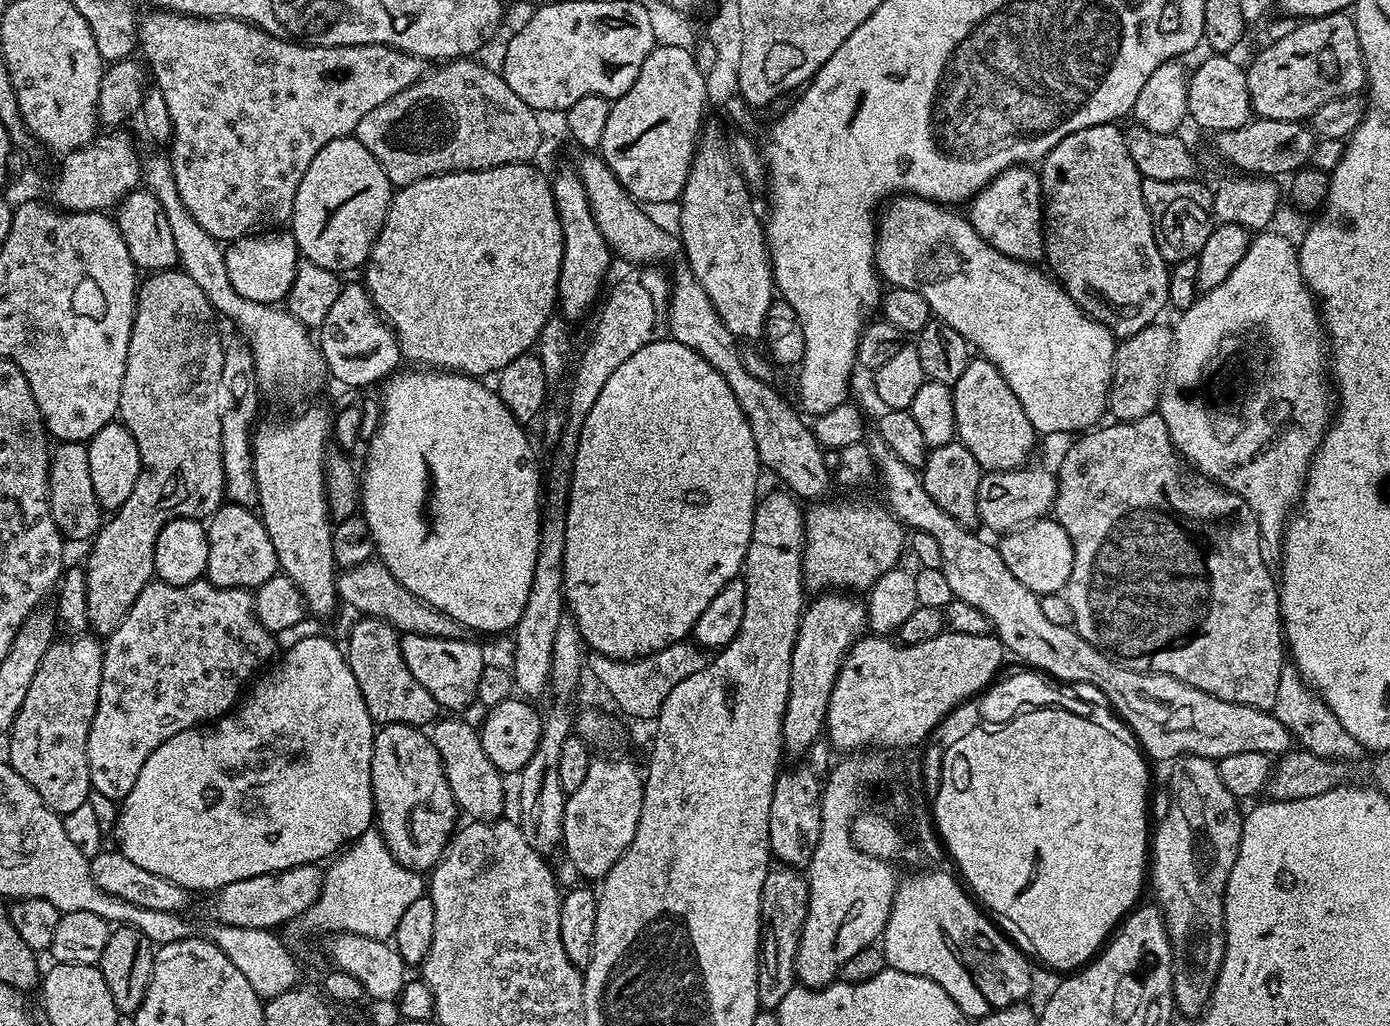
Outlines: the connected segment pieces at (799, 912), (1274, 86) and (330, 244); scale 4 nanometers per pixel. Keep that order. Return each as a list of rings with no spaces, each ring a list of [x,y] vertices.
[[[776,866],[766,874],[766,882],[762,882],[762,906],[760,907],[760,965],[758,966],[758,1002],[761,1009],[774,1010],[782,1002],[782,998],[786,998],[786,994],[790,994],[790,990],[797,987],[796,979],[796,955],[798,954],[798,942],[802,938],[802,926],[806,922],[806,914],[808,913],[808,882],[803,871],[797,870],[791,866]]]
[[[1347,11],[1326,14],[1325,16],[1313,16],[1305,19],[1303,22],[1297,23],[1296,28],[1286,38],[1279,38],[1277,41],[1265,43],[1265,45],[1265,48],[1253,58],[1252,65],[1247,65],[1246,68],[1248,89],[1250,90],[1250,98],[1252,99],[1252,111],[1261,120],[1274,118],[1275,120],[1298,120],[1304,122],[1312,117],[1322,106],[1326,106],[1326,102],[1330,102],[1334,98],[1342,98],[1343,96],[1355,96],[1365,87],[1364,55],[1358,42],[1358,30],[1356,29],[1355,19]]]
[[[355,135],[343,136],[334,142],[326,142],[318,154],[314,154],[314,162],[306,169],[306,175],[298,186],[298,194],[294,194],[294,210],[290,221],[292,237],[296,239],[296,248],[303,259],[314,266],[322,266],[337,274],[352,272],[368,263],[374,242],[384,225],[388,208],[392,205],[394,186],[386,178],[382,166],[356,140]]]

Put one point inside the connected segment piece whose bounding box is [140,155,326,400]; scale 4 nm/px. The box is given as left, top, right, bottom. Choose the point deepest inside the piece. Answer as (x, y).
(289, 364)

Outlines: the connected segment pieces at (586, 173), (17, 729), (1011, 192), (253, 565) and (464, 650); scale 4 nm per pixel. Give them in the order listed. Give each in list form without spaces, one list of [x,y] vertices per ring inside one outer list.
[[[584,154],[578,163],[578,171],[582,178],[582,186],[586,186],[586,198],[590,200],[590,210],[594,214],[594,222],[598,222],[598,230],[602,230],[602,238],[606,238],[609,248],[617,257],[632,260],[636,266],[656,266],[659,260],[668,260],[681,251],[682,245],[675,235],[672,236],[660,224],[655,224],[647,216],[645,209],[629,196],[618,178],[596,154]]]
[[[95,635],[60,638],[53,642],[6,736],[8,763],[42,794],[46,807],[61,814],[78,810],[78,806],[90,800],[92,783],[86,744],[98,706],[103,661],[104,644]]]
[[[1013,166],[1007,168],[1002,174],[994,177],[981,192],[976,193],[967,208],[966,215],[974,226],[974,230],[978,230],[980,237],[987,240],[990,246],[994,246],[994,250],[1007,256],[1013,256],[1015,260],[1029,262],[1044,260],[1044,191],[1040,185],[1039,175],[1031,167]]]
[[[225,502],[212,513],[210,519],[207,521],[206,527],[208,529],[208,561],[206,562],[206,579],[209,584],[218,586],[219,588],[247,588],[255,590],[262,586],[262,582],[270,582],[270,578],[277,575],[280,563],[278,562],[278,554],[274,554],[274,542],[270,542],[270,534],[266,530],[266,526],[261,522],[259,515],[247,504],[233,504]]]
[[[409,630],[400,637],[400,649],[402,658],[406,658],[406,666],[410,666],[410,674],[434,694],[441,709],[452,714],[460,714],[468,703],[476,700],[478,690],[478,678],[482,678],[482,670],[486,663],[486,657],[482,649],[476,645],[475,639],[455,640],[454,638],[442,638],[438,634],[423,636],[420,630]]]

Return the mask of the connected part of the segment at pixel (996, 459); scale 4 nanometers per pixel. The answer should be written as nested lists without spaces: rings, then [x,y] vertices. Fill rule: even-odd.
[[[983,358],[969,359],[966,370],[962,370],[962,378],[958,378],[958,382],[952,385],[952,397],[954,398],[954,422],[959,443],[964,444],[966,450],[974,454],[974,458],[978,458],[984,472],[1014,470],[1025,467],[1031,461],[1028,459],[1031,458],[1032,451],[1036,448],[1038,433],[1034,430],[1030,418],[1026,418],[1026,410],[1022,410],[1022,402],[1014,398],[1014,390],[1006,386],[1006,378],[1002,378],[998,366],[994,366]]]

